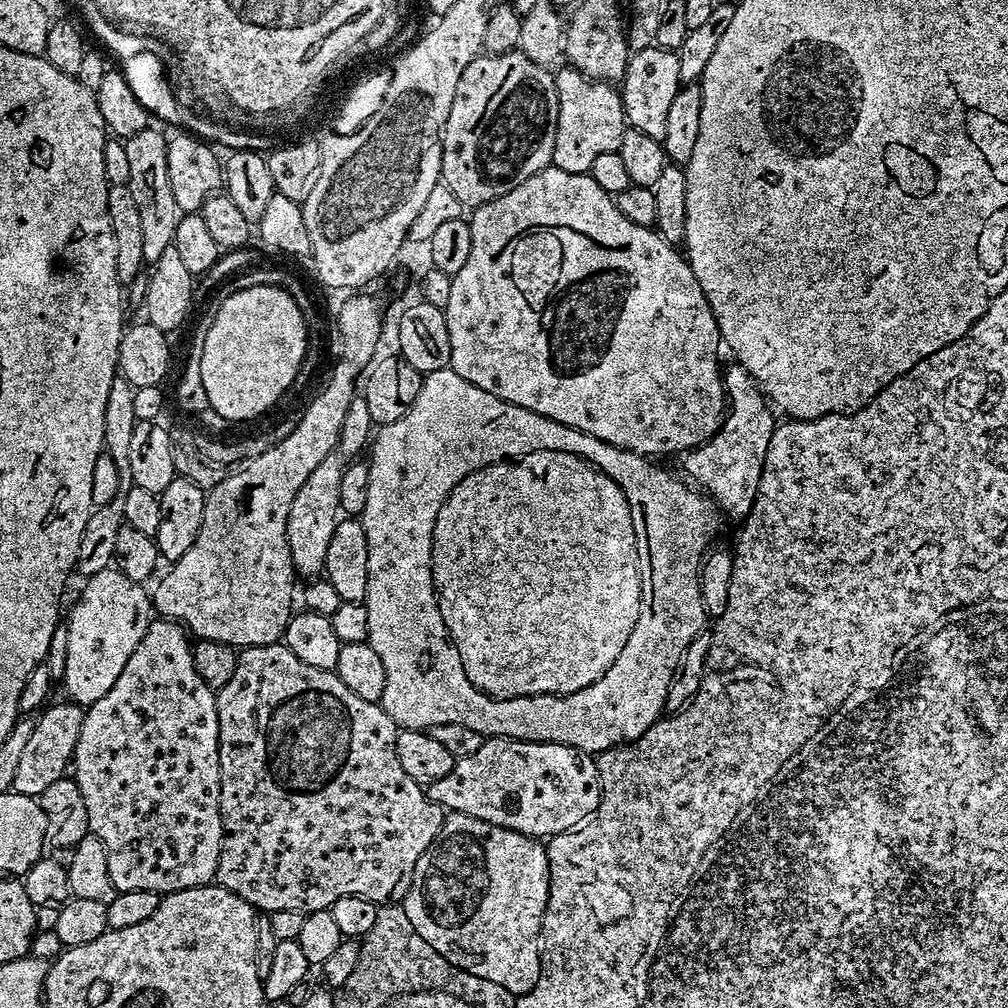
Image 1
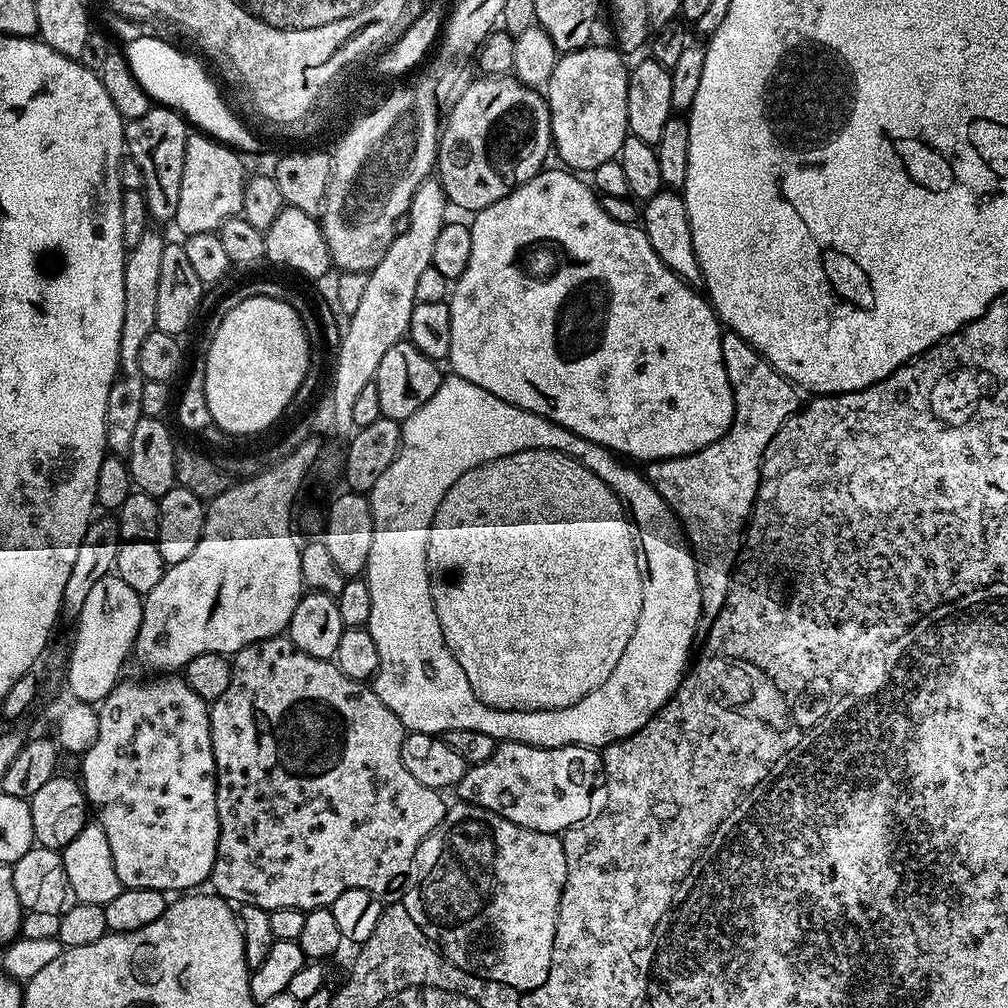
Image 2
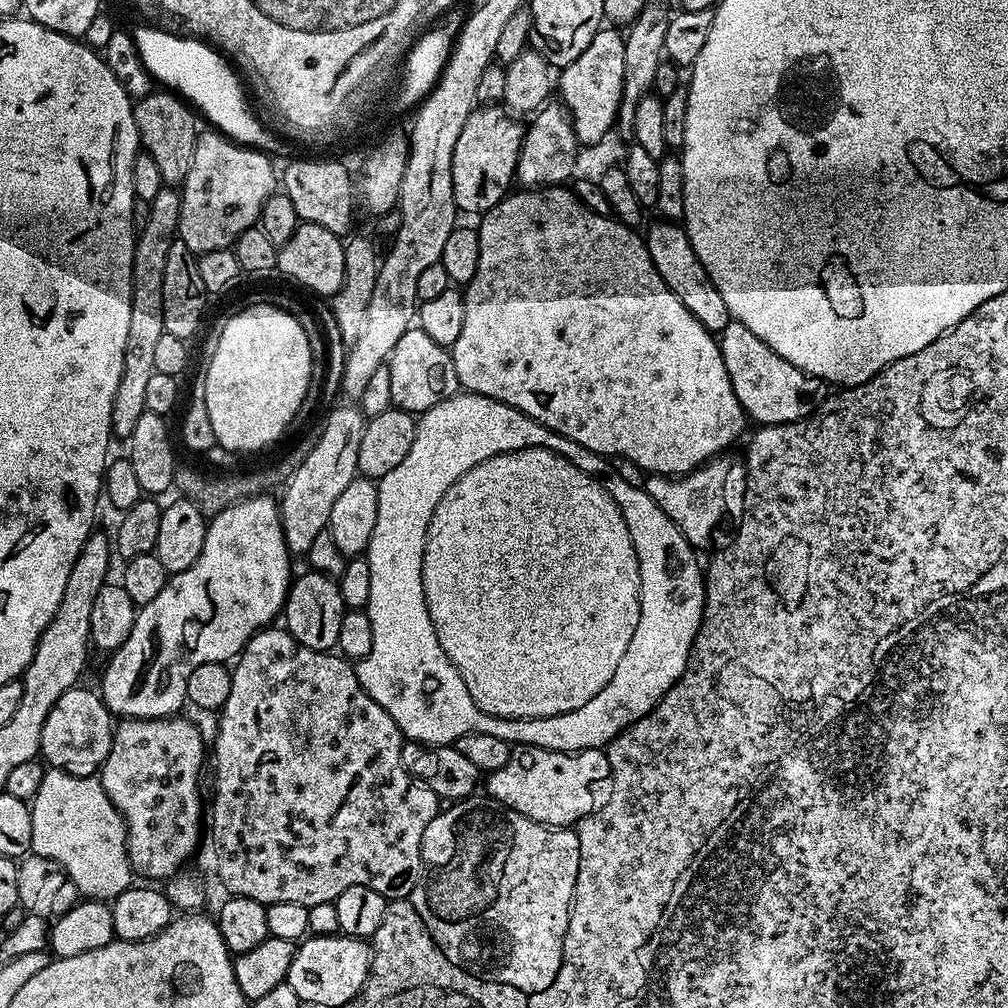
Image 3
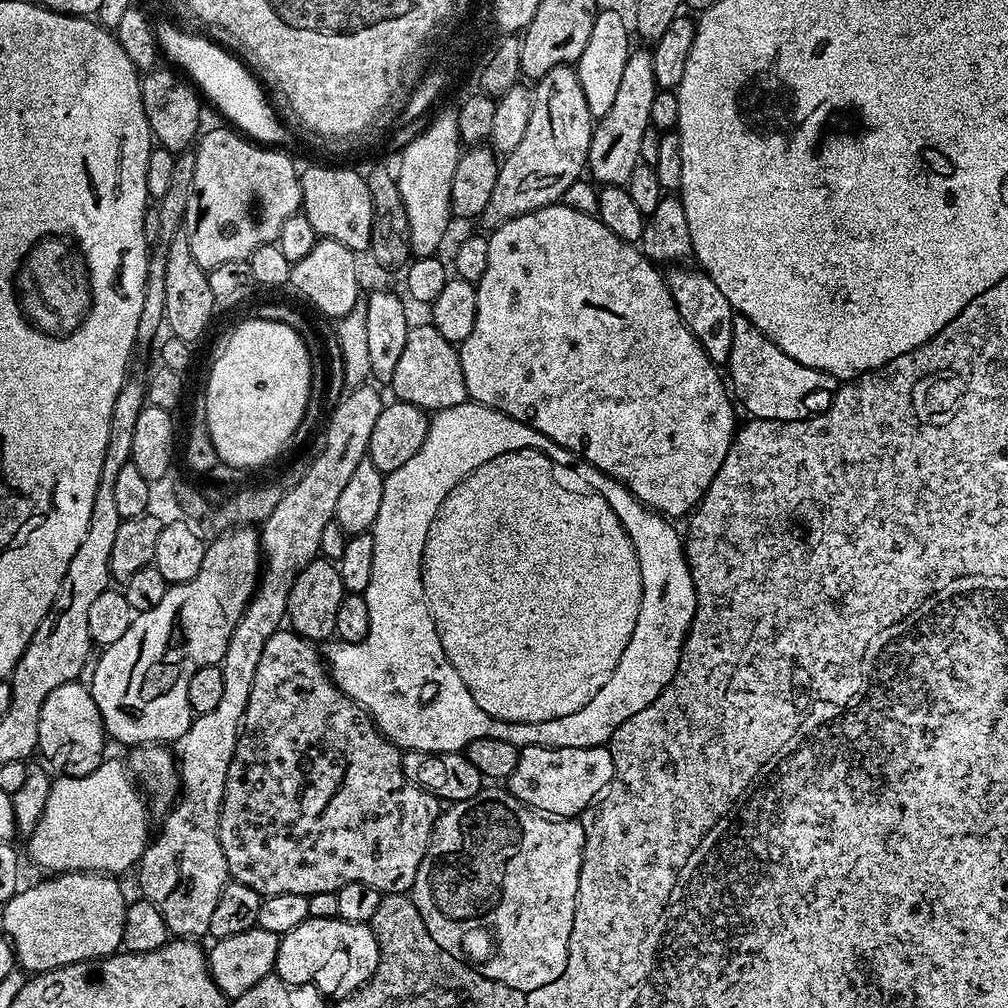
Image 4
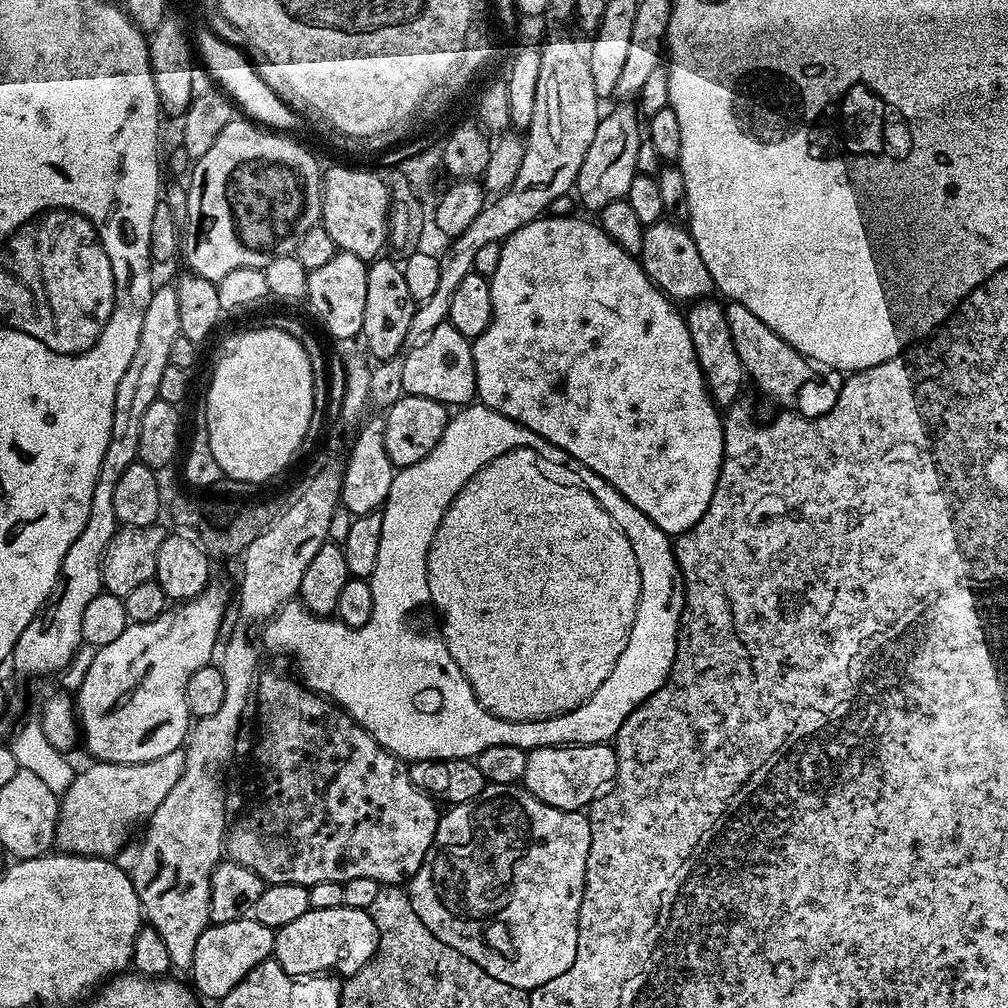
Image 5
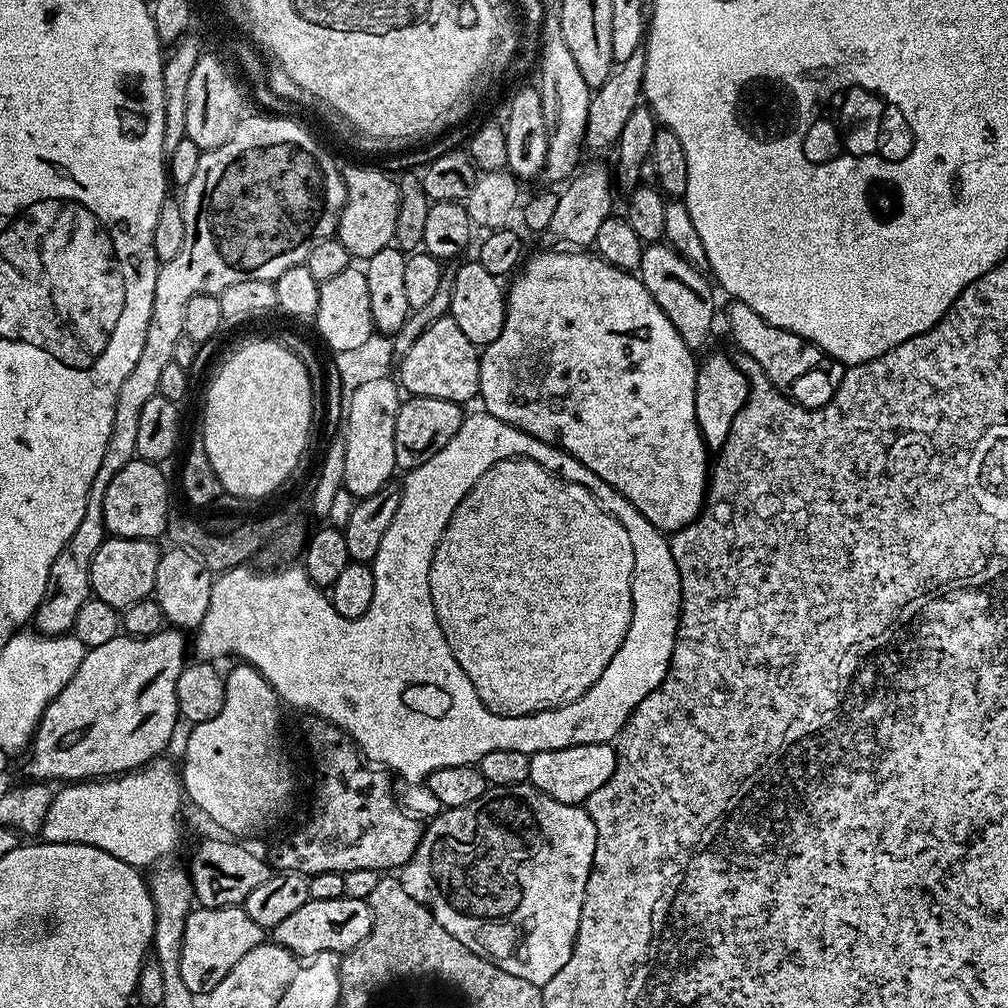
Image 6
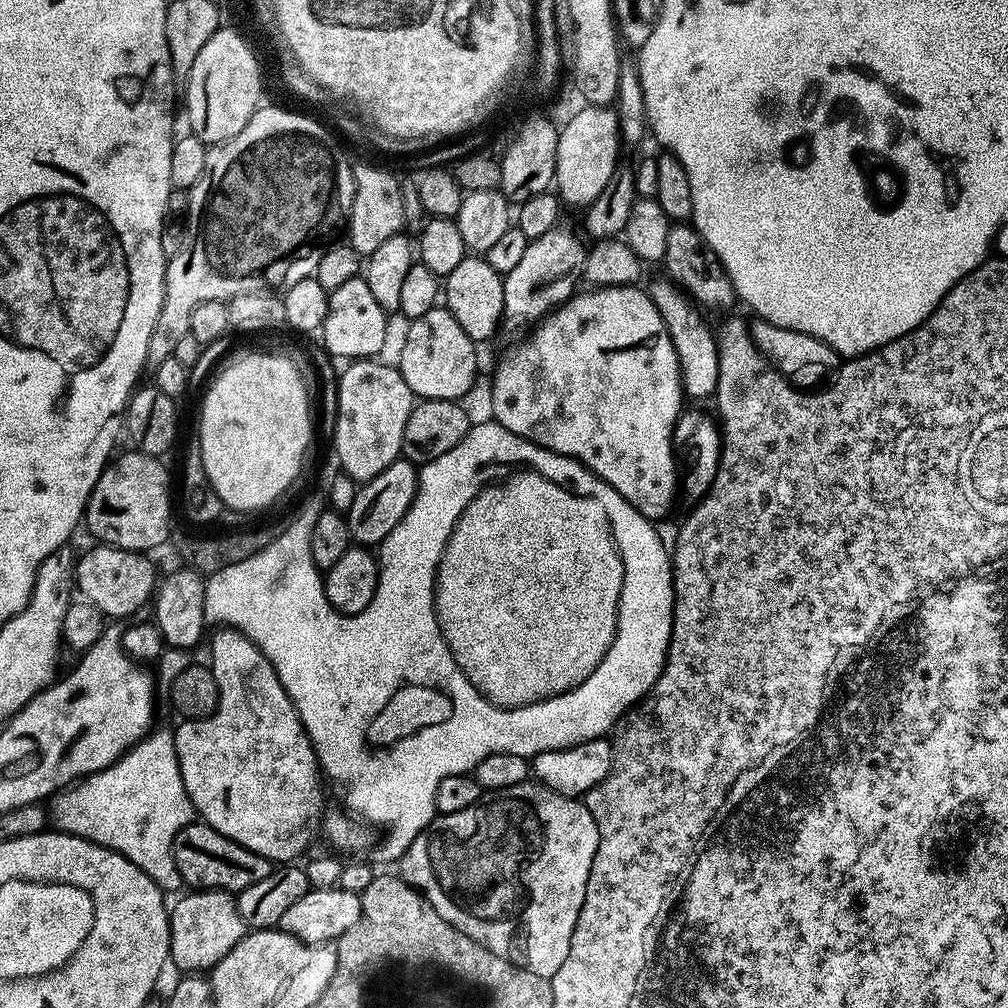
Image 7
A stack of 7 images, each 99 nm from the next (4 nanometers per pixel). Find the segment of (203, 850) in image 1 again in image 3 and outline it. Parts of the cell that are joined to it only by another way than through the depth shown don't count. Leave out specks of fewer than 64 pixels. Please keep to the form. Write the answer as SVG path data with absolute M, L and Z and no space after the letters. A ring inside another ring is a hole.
M166 714L157 720L129 720L121 719L115 725L112 733L112 745L110 746L110 754L106 758L106 762L101 766L98 773L101 785L105 788L106 794L109 796L110 802L113 803L118 814L124 819L125 830L127 832L128 841L128 858L129 866L137 877L145 876L145 881L161 882L167 881L169 878L175 877L181 871L180 867L187 862L192 856L192 851L200 844L200 815L205 815L206 808L200 805L200 775L204 772L204 736L200 733L200 728L196 724L191 724L184 717L184 714Z

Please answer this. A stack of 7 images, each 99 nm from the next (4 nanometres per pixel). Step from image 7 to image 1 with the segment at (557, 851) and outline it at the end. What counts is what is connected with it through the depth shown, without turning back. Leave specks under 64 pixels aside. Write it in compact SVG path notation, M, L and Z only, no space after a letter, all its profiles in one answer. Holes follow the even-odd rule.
M448 812L444 818L444 825L438 834L438 838L418 858L418 866L412 871L412 885L408 887L408 893L404 896L402 907L406 918L414 925L414 930L442 954L454 966L466 970L470 974L478 974L478 978L486 978L498 982L506 990L510 990L512 995L519 998L525 992L529 992L538 982L540 977L540 954L542 951L542 941L540 939L540 927L544 921L544 911L548 901L548 850L539 839L527 836L521 832L515 832L502 826L494 826L490 822L482 822L482 818L470 818L470 814L461 812Z

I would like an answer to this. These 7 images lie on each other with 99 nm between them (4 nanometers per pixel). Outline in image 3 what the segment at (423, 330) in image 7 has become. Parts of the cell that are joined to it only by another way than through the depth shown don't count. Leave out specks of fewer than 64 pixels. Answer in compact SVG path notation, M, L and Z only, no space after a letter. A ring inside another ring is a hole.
M411 326L402 334L389 354L386 366L390 370L390 398L403 412L419 414L430 410L438 406L438 402L457 395L460 388L451 351L438 346L438 342L418 326Z

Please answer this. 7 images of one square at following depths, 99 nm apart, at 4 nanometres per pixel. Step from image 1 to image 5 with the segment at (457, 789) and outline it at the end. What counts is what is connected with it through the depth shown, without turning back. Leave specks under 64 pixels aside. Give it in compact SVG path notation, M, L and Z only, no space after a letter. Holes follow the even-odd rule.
M611 743L570 744L558 748L534 748L526 758L522 787L534 798L567 812L584 810L615 781L616 750Z

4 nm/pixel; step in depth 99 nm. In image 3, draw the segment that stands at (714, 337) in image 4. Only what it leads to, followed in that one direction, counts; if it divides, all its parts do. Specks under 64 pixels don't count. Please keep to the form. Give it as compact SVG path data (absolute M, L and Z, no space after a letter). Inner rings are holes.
M659 222L660 224L649 223L646 231L646 243L650 262L654 262L654 270L666 282L666 286L706 326L706 330L713 334L718 334L728 325L729 314L726 310L726 302L722 299L722 294L718 294L718 286L710 282L710 274L706 274L706 266L698 262L698 254L694 254L694 246L690 246L688 231L676 222Z

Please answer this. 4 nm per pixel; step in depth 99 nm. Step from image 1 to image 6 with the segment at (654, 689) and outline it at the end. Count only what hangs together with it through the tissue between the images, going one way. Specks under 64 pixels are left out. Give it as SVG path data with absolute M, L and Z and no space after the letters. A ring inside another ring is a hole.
M477 410L473 416L472 413L465 415L462 426L458 426L458 434L454 434L454 438L450 438L450 442L446 442L446 446L442 446L442 450L438 450L438 454L434 454L434 458L429 458L427 462L422 462L422 466L411 469L405 476L408 477L405 478L404 484L401 483L399 485L398 514L394 514L394 522L390 522L390 527L382 537L382 546L378 546L378 554L372 559L370 565L374 574L374 602L370 602L370 610L366 610L366 614L351 620L350 618L342 618L342 614L326 610L325 601L323 604L322 601L316 600L318 589L316 585L311 584L308 580L303 567L288 568L292 566L280 566L277 567L280 568L277 572L255 572L252 566L232 568L229 572L219 573L213 579L210 607L206 610L206 618L202 618L200 627L195 629L194 632L194 636L196 636L195 659L200 662L220 662L223 656L240 656L236 658L260 671L262 678L266 678L266 682L270 682L270 686L285 705L293 704L294 707L301 708L304 712L313 712L311 714L313 717L326 720L328 723L341 728L346 735L352 737L353 744L360 749L365 761L371 762L376 766L383 766L389 773L395 774L397 777L400 775L402 779L409 780L412 784L418 783L419 780L420 783L427 781L431 772L438 770L442 766L475 765L483 756L490 754L490 750L522 750L531 754L542 750L562 750L570 746L607 744L615 741L619 737L620 731L624 729L624 723L627 722L628 716L638 706L638 702L642 702L642 698L646 698L646 694L650 694L663 682L665 674L668 673L668 664L672 660L672 651L676 641L676 627L680 621L680 579L678 578L678 566L674 562L674 554L672 553L669 537L661 532L660 529L655 528L618 490L614 490L614 486L602 482L602 478L598 478L598 474L594 474L594 470L582 466L582 462L578 462L578 458L574 458L569 452L559 448L557 444L542 442L538 438L534 438L530 434L526 434L522 430L518 430L498 418L494 418L483 410ZM517 458L538 462L538 466L545 468L551 476L558 476L561 480L569 480L572 484L582 486L619 522L622 530L626 530L626 535L630 537L630 547L634 550L632 621L626 630L626 638L622 642L622 646L618 646L618 654L614 654L614 658L610 658L610 666L606 666L606 670L602 670L602 678L598 678L598 682L594 682L594 686L590 686L590 690L586 690L586 694L582 694L582 698L578 698L561 708L542 710L529 716L499 716L480 701L474 686L470 682L470 678L466 678L462 666L458 666L458 662L442 634L442 626L436 617L434 602L430 598L430 578L428 575L434 558L434 550L454 514L454 510L462 502L462 498L466 498L466 494L478 482L478 478L482 478L482 474L486 474L486 470L490 470L490 466L494 466L503 460Z

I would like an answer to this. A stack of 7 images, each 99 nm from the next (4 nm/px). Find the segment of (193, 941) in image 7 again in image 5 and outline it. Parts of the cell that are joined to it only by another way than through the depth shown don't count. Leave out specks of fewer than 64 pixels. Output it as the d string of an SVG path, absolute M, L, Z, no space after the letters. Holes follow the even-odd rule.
M254 918L221 924L209 923L202 938L198 938L198 946L194 946L194 962L190 975L195 991L205 1001L220 1001L226 994L230 994L230 990L234 990L234 986L238 986L238 982L242 982L242 978L246 978L246 974L250 974L250 970L254 970L254 966L273 955L275 936L273 929L262 926L262 922Z

